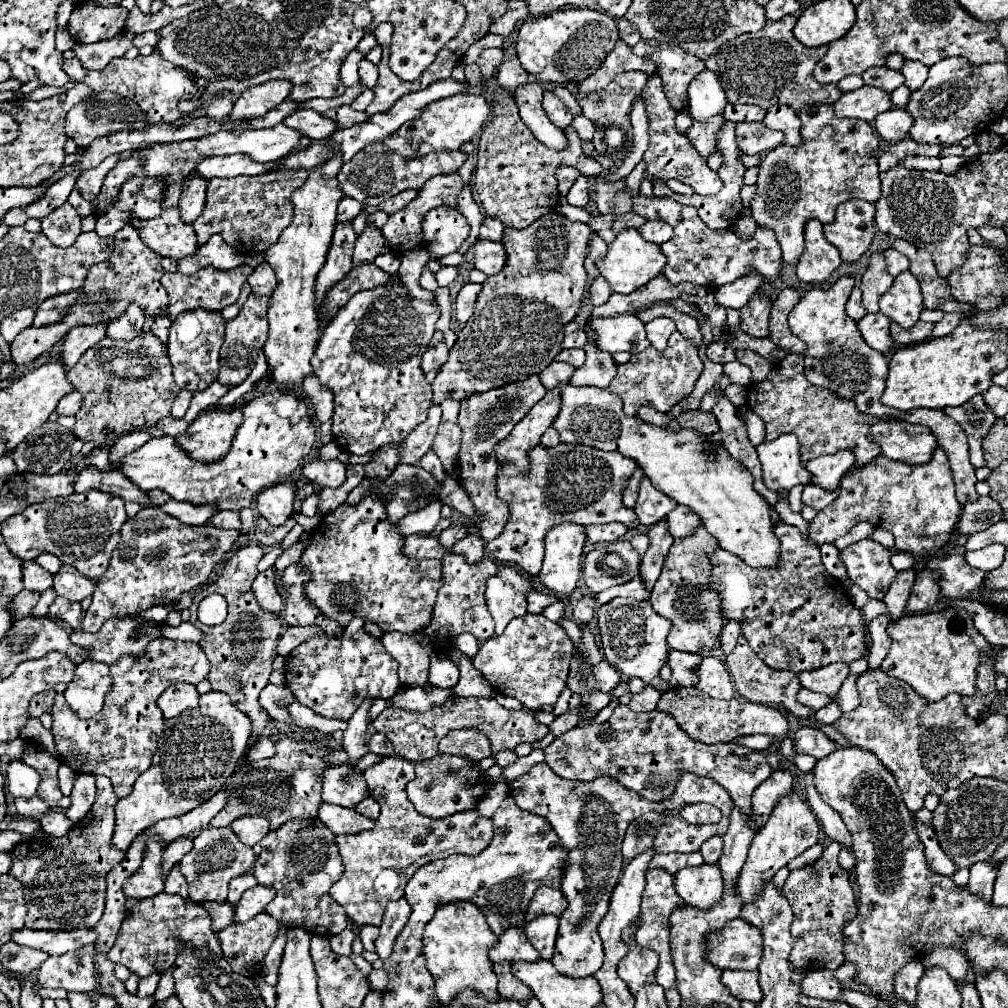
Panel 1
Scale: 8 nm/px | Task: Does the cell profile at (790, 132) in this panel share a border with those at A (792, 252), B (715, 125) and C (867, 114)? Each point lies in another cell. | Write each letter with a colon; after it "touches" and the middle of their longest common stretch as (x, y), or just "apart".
A: touches (800, 133)
B: apart
C: apart

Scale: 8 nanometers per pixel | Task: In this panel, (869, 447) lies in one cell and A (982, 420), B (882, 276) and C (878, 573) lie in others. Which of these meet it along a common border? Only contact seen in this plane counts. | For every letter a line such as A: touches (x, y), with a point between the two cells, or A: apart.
A: apart
B: apart
C: apart

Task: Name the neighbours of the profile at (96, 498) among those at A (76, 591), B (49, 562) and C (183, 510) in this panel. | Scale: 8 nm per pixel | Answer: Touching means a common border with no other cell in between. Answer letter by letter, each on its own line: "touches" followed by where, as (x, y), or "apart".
A: touches (80, 572)
B: touches (50, 553)
C: apart

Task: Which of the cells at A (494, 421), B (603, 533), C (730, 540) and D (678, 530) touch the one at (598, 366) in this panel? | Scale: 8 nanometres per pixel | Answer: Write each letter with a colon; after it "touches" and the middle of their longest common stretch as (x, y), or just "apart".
A: apart
B: apart
C: touches (587, 385)
D: apart

